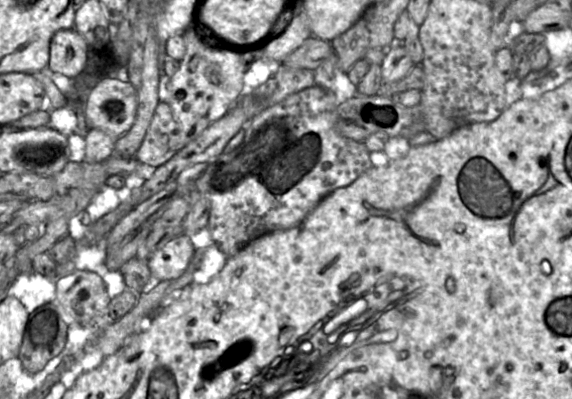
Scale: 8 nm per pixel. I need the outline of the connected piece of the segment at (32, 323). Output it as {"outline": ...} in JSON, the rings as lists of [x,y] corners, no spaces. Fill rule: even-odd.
{"outline":[[[53,301],[33,310],[26,323],[18,358],[29,373],[41,371],[67,342],[68,324]]]}

